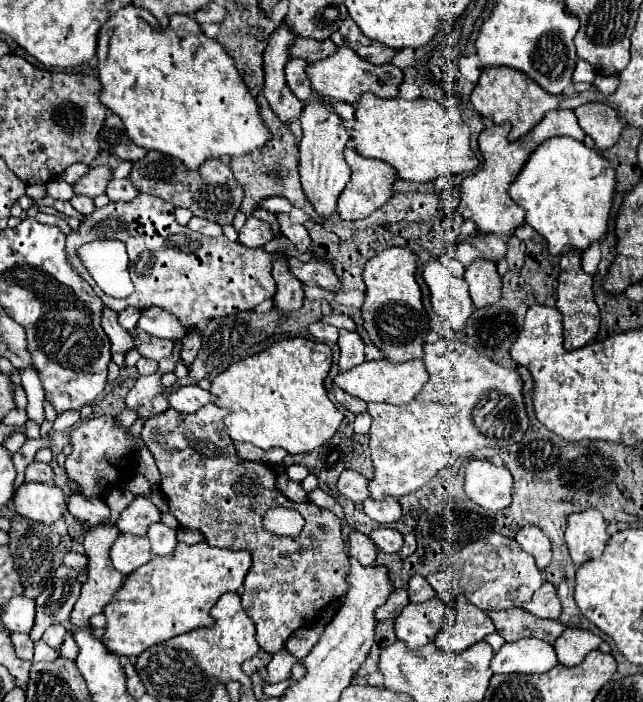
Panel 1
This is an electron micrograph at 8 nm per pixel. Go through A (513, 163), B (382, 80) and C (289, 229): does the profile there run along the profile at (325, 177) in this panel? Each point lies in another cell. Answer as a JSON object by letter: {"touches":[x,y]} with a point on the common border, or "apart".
{"A":"apart","B":{"touches":[324,97]},"C":"apart"}

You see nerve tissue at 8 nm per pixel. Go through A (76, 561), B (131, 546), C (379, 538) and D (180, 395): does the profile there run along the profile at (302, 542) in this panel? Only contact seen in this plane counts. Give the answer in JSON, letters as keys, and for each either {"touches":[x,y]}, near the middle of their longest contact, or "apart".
{"A":"apart","B":"apart","C":"apart","D":{"touches":[193,412]}}

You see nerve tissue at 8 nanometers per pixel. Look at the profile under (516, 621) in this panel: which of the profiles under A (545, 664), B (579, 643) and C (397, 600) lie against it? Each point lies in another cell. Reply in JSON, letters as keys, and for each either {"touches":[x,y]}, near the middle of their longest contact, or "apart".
{"A":{"touches":[532,637]},"B":{"touches":[560,635]},"C":"apart"}

